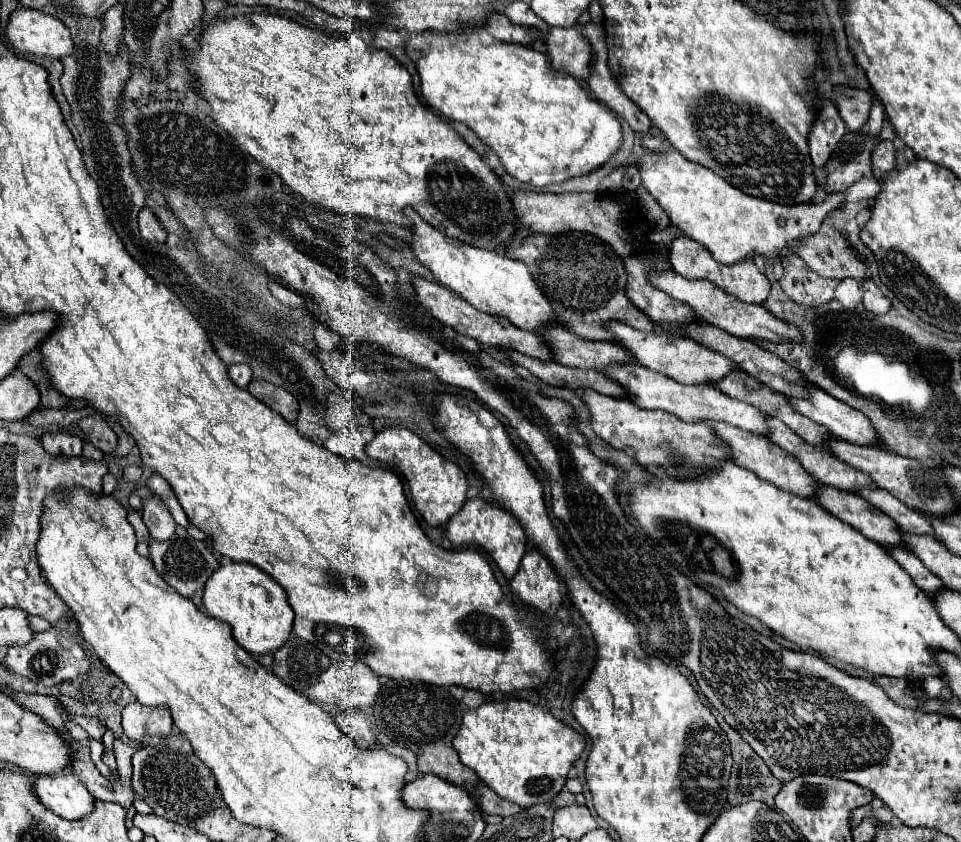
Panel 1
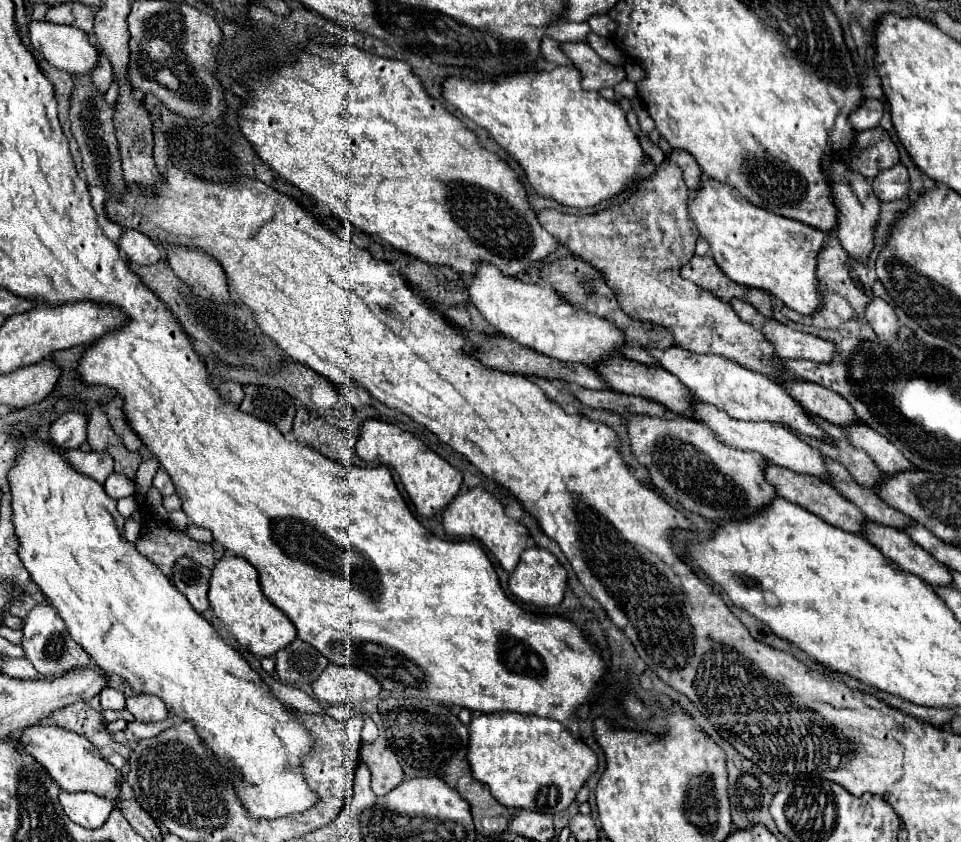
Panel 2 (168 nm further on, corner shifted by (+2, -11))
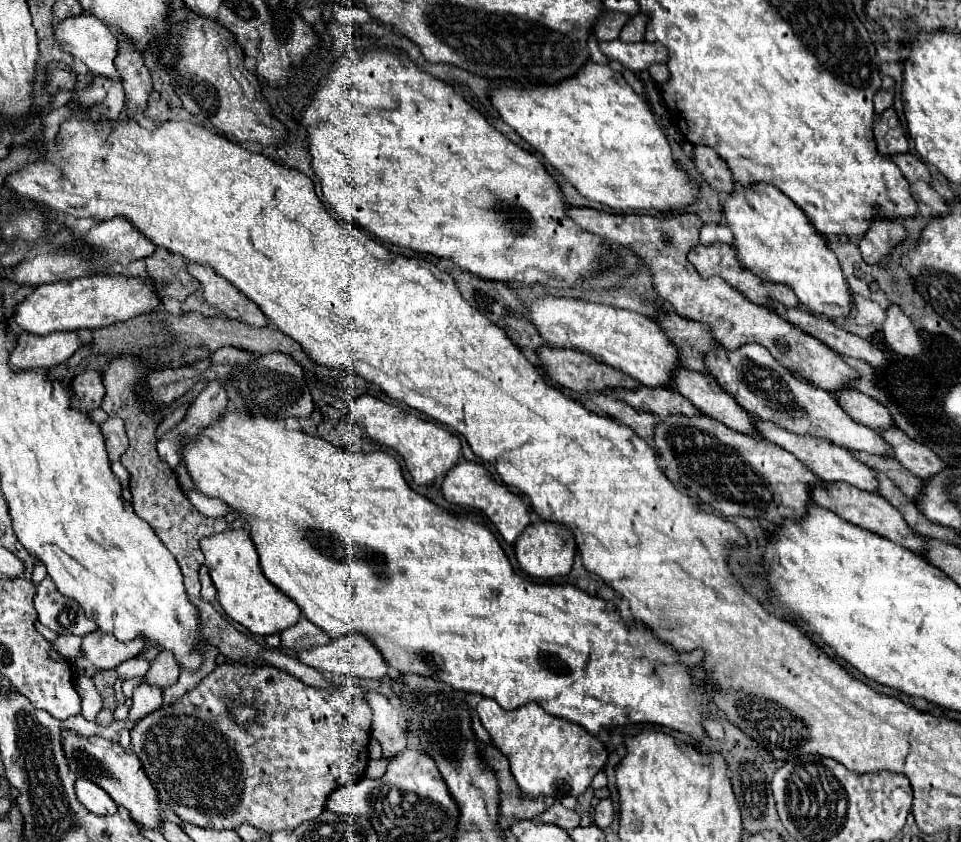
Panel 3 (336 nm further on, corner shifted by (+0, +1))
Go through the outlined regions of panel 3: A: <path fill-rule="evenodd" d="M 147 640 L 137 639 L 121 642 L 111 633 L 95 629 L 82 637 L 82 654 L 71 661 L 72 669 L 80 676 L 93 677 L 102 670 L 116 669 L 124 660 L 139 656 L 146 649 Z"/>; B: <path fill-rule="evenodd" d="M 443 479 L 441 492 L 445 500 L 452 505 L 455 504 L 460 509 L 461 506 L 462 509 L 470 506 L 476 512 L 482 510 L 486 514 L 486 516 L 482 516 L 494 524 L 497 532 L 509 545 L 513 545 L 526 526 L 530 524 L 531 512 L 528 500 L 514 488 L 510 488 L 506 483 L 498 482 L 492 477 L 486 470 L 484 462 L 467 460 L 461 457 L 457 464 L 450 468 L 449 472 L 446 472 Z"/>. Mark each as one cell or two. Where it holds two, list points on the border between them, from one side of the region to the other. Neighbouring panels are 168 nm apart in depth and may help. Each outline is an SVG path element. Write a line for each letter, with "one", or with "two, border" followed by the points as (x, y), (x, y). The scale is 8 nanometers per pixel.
A: one
B: one

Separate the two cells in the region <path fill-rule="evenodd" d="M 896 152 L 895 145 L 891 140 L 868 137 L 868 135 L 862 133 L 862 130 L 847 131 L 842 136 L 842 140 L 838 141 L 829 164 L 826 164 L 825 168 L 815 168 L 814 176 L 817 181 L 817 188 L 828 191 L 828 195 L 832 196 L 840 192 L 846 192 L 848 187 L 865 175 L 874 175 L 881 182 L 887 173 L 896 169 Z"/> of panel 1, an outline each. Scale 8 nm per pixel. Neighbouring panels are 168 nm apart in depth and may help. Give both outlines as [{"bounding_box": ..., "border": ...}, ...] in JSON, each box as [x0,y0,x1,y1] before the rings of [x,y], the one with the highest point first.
[{"bounding_box":[815,130,880,196],"border":[[[862,130],[847,131],[838,141],[829,164],[825,168],[815,168],[817,188],[832,196],[846,192],[861,177],[873,175],[872,156],[880,140],[879,137],[864,135]]]},{"bounding_box":[872,140,896,182],"border":[[[880,140],[872,156],[873,175],[881,182],[883,177],[896,169],[896,149],[893,141]]]}]

